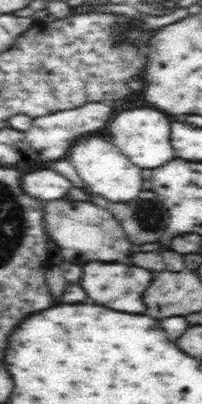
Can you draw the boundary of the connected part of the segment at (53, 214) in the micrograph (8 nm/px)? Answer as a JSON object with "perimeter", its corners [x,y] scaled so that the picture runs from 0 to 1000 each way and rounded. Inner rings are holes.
{"perimeter":[[[332,490],[223,498],[223,554],[233,579],[292,604],[302,629],[332,649],[421,653],[450,644],[500,649],[609,649],[649,629],[649,599],[619,589],[614,567],[589,559],[559,530],[510,512],[470,510],[470,500],[332,500]],[[460,629],[490,629],[500,639],[460,639]]]}

